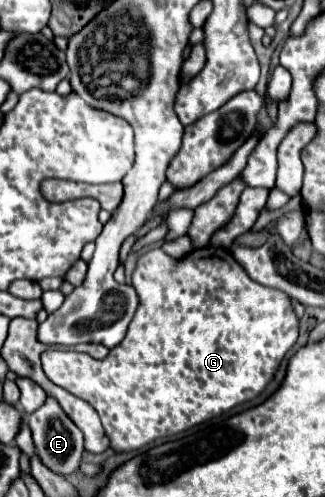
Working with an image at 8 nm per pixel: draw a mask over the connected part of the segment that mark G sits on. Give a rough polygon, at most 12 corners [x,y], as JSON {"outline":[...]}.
{"outline":[[226,248],[139,257],[104,360],[46,350],[116,452],[256,398],[298,340]]}

